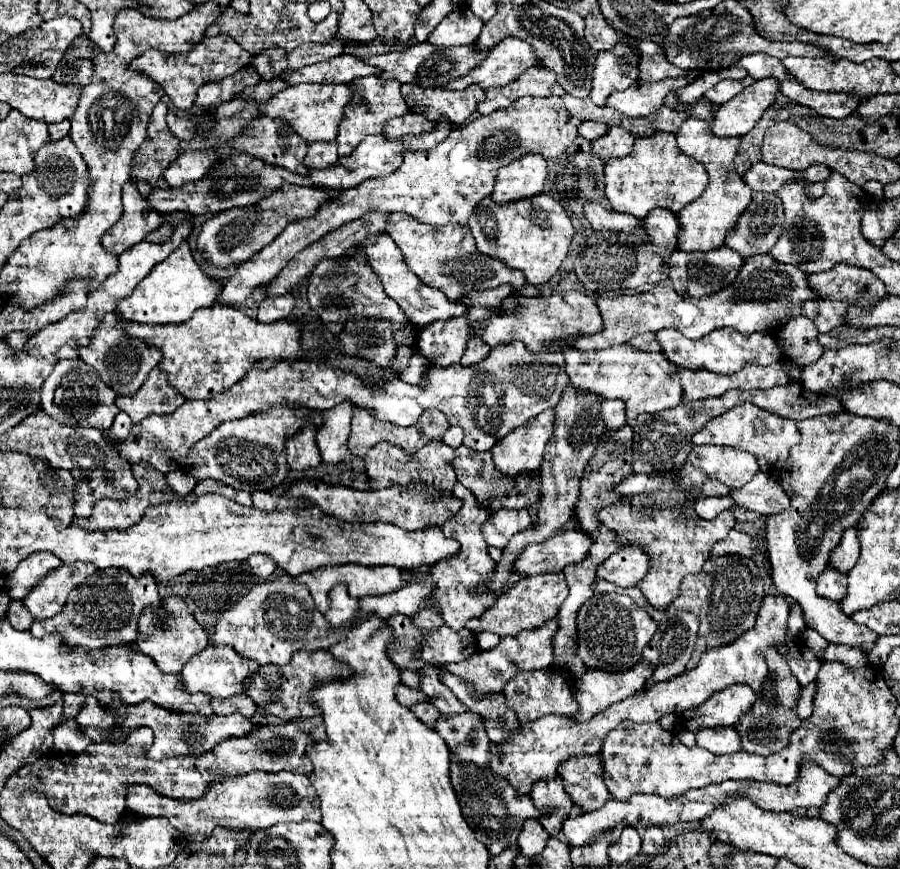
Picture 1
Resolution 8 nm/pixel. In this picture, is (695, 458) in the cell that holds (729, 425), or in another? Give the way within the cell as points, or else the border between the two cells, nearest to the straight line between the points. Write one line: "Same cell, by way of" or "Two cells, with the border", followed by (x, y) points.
Two cells, with the border (692, 445), (716, 444), (744, 450), (749, 452), (749, 454), (753, 454), (757, 459), (760, 471)

